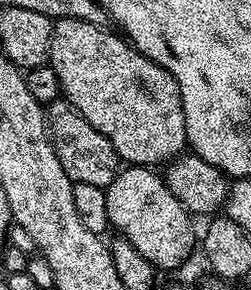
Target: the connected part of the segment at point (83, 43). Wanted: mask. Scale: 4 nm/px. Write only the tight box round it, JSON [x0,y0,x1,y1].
[48,18,188,165]

